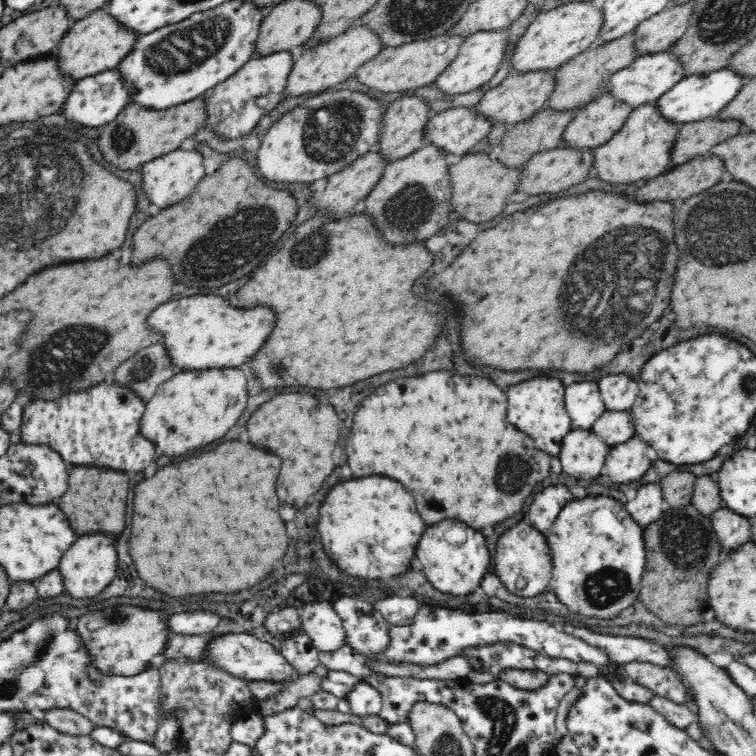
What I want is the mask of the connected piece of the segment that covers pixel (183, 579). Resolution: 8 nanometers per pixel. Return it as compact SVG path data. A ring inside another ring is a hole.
M232 440L196 458L168 464L160 468L150 480L140 482L134 488L130 556L142 580L170 596L188 596L198 592L238 592L258 584L272 570L272 564L286 554L288 548L284 522L278 514L280 500L276 498L274 490L280 464L282 462L278 456L256 450L252 444ZM260 482L268 484L264 486L268 490L268 496L258 494L260 486L250 486Z

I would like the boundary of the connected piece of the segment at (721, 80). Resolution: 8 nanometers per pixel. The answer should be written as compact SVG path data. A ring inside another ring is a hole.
M729 67L708 73L688 75L664 93L655 104L659 111L672 122L678 122L680 125L698 122L702 119L716 117L731 100L736 98L736 95L743 89L746 79L746 76L736 73Z

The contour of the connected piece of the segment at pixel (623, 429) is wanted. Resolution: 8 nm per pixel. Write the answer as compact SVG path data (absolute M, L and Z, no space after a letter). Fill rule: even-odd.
M606 410L598 420L595 420L592 430L610 446L626 442L634 436L634 422L628 412L622 410Z

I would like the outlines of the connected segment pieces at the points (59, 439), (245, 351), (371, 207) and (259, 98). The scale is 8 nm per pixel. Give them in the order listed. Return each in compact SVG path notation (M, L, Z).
M108 380L108 384L100 384L86 394L86 390L70 390L60 394L54 400L32 400L24 406L21 424L21 442L28 444L47 444L60 453L68 466L74 464L91 464L92 466L110 467L114 470L126 470L126 472L140 472L154 460L154 444L146 438L140 430L146 402L139 398L134 390L114 384Z
M188 296L174 302L162 304L148 318L148 324L160 332L164 332L163 345L176 364L178 370L208 370L208 368L238 368L248 362L266 342L276 324L276 314L266 306L256 308L234 308L222 296Z
M426 144L415 153L386 165L382 178L365 200L365 210L374 218L384 238L392 244L408 244L434 236L448 220L451 200L451 157L436 145Z
M294 51L255 56L232 77L208 92L206 127L225 138L246 136L262 116L268 114L286 96L285 88L296 58Z

